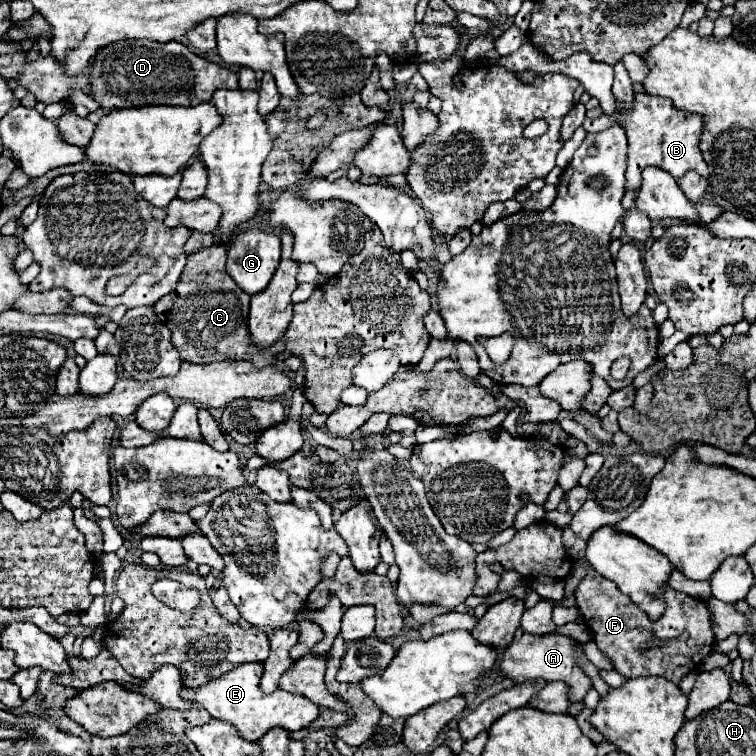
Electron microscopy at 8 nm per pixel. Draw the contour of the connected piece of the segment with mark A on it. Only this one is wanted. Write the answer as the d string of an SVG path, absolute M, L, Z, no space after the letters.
M519 628L511 646L507 646L505 652L501 654L499 670L503 676L511 678L515 684L535 680L535 678L543 678L547 682L561 680L569 686L569 692L567 692L569 702L581 702L587 688L591 686L591 680L575 664L575 644L577 642L573 638L567 638L567 636L559 636L559 634L533 636L533 634L525 632L523 628Z

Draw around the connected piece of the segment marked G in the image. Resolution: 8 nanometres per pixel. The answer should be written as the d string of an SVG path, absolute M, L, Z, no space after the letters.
M243 230L239 232L233 242L229 244L227 250L227 272L231 274L231 278L237 282L237 286L247 292L247 294L259 294L267 288L267 284L271 282L277 266L279 266L279 258L281 258L281 240L277 234L273 232L263 232L263 230Z

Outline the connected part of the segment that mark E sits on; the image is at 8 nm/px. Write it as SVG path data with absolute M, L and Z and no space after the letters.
M241 664L239 668L199 688L183 688L181 696L191 702L199 702L213 718L231 722L237 728L237 734L247 742L257 742L269 728L275 728L275 726L287 732L301 730L309 726L315 720L315 716L319 716L319 706L311 704L311 700L307 700L305 696L289 694L283 690L275 690L273 694L259 692L261 674L263 674L261 664Z

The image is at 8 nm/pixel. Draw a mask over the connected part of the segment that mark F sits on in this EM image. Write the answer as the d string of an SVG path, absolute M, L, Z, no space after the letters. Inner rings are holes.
M593 568L587 570L583 580L575 588L577 608L581 610L583 620L593 632L597 648L611 660L615 672L619 672L625 678L649 674L663 676L679 686L679 682L691 672L691 662L699 664L707 654L713 652L715 636L711 630L711 614L705 608L703 600L677 592L669 586L663 588L663 594L667 600L667 610L657 622L653 622L645 612L639 610L639 606L631 602L629 596L619 592L619 588L613 582L597 574ZM653 636L659 638L661 644L653 644L647 654L641 654L639 644L651 642Z

